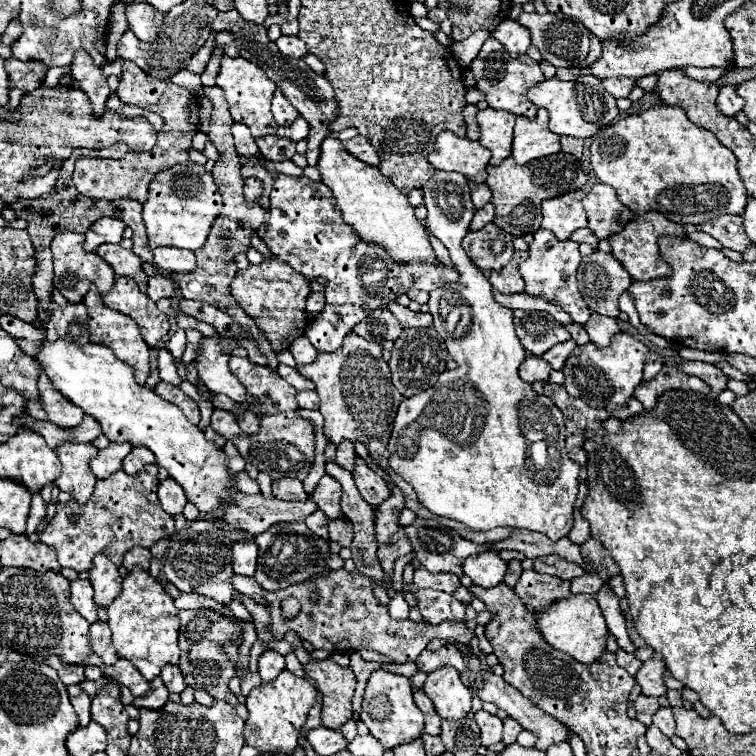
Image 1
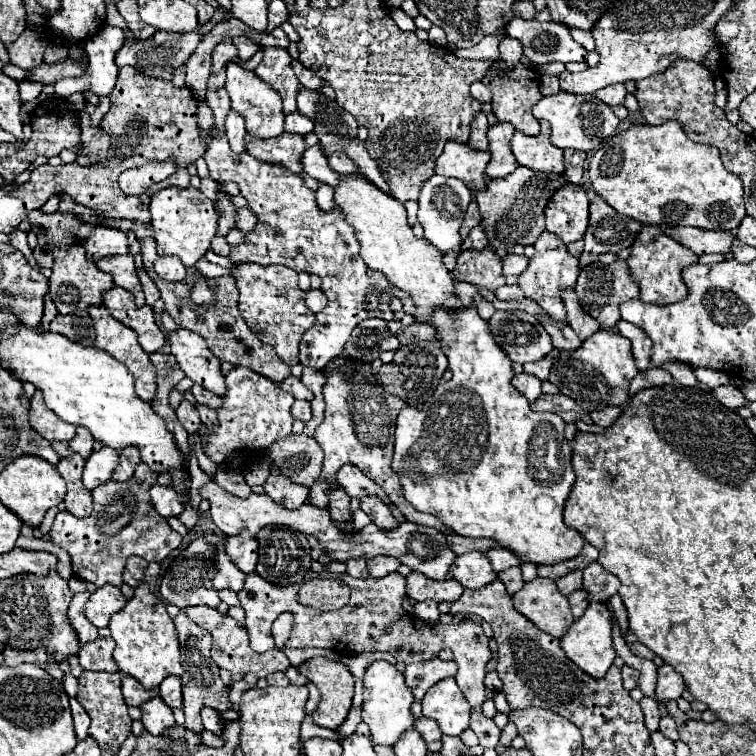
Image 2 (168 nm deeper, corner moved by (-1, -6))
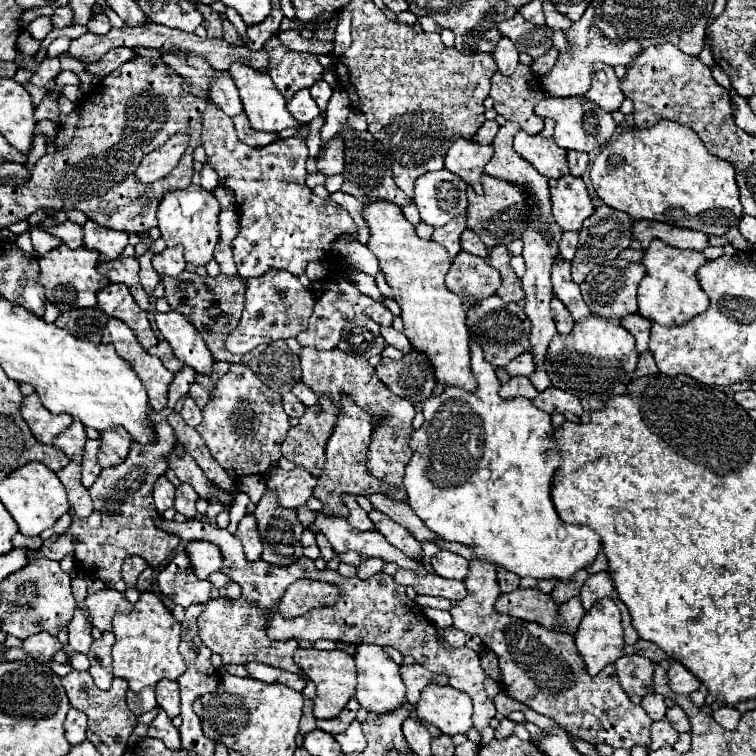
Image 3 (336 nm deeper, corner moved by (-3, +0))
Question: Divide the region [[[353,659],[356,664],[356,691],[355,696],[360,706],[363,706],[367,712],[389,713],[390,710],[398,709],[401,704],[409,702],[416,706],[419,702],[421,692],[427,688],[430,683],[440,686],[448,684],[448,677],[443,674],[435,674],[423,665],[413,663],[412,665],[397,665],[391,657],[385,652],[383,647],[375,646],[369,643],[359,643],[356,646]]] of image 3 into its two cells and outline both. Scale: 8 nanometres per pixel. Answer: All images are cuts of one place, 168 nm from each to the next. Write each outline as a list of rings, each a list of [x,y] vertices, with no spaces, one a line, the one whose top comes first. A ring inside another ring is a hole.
[[[359,643],[356,646],[353,659],[356,664],[356,691],[355,696],[360,706],[363,706],[367,712],[389,713],[390,710],[398,709],[405,703],[405,685],[400,677],[400,665],[397,665],[391,657],[385,652],[383,647],[375,646],[369,643]]]
[[[413,663],[412,665],[400,666],[400,677],[405,685],[405,700],[410,705],[416,706],[419,702],[421,692],[427,688],[430,683],[440,686],[448,684],[448,677],[443,674],[435,674],[423,665]]]

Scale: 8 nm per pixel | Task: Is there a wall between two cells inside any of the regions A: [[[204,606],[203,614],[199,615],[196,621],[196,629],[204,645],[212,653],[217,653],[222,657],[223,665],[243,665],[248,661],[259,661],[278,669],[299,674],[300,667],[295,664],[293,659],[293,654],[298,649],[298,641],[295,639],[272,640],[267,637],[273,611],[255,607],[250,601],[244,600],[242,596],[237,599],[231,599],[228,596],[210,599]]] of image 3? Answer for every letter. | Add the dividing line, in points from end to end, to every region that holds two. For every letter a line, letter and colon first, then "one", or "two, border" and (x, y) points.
A: one

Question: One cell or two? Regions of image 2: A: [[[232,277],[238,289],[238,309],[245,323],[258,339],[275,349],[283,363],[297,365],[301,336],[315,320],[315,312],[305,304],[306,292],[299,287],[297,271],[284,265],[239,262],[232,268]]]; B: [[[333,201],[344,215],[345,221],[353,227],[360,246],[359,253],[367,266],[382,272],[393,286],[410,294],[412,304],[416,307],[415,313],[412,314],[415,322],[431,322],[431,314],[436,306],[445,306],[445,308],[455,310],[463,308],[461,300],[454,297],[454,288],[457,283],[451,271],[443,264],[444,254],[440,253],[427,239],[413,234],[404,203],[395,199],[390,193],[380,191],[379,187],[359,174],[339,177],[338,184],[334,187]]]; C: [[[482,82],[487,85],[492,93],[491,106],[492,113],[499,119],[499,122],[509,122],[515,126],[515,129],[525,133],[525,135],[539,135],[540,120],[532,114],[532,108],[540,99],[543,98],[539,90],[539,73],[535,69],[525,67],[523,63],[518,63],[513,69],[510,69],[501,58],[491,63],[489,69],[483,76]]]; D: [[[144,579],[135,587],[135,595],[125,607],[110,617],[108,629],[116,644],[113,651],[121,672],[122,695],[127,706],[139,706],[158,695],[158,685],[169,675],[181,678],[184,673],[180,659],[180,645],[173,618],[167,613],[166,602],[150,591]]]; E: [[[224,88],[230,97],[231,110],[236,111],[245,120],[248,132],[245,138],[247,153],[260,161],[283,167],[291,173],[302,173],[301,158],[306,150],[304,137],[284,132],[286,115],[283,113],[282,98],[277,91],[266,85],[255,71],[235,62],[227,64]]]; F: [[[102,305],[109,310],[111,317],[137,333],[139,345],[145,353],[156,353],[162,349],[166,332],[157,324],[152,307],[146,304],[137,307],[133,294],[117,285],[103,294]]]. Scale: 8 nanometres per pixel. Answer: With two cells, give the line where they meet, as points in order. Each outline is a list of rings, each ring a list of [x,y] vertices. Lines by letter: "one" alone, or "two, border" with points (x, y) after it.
A: one
B: one
C: one
D: two, border (121, 672), (132, 676), (146, 688), (154, 687), (156, 689)
E: two, border (284, 132), (267, 139), (248, 134)
F: one

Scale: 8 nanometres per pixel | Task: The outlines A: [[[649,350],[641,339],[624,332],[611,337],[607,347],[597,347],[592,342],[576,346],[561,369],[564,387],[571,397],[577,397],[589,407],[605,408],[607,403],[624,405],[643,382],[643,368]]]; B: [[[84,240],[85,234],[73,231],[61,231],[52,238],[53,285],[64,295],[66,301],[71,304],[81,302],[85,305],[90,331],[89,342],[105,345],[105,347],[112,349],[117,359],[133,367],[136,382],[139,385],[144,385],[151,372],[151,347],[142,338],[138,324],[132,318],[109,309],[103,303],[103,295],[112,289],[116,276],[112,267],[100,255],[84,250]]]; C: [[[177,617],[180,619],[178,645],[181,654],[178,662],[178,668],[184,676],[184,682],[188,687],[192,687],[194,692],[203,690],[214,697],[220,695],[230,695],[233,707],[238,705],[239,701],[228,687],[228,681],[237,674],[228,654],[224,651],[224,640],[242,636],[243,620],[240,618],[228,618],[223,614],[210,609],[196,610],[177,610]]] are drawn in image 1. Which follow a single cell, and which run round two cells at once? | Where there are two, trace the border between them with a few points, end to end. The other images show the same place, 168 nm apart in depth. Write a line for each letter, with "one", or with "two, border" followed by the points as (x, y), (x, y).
A: one
B: two, border (102, 296), (92, 285), (84, 293), (83, 299), (80, 301)
C: one

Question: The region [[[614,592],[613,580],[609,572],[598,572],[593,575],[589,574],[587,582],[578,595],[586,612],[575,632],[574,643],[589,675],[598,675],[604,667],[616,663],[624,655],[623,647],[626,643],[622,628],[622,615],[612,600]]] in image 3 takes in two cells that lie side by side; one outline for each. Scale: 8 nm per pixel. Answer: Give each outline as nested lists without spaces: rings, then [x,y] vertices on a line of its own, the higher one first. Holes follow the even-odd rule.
[[[609,572],[589,574],[587,582],[583,585],[580,595],[581,604],[586,612],[589,612],[596,601],[603,598],[612,598],[614,594],[613,580]]]
[[[612,598],[596,601],[590,611],[585,612],[579,628],[575,632],[574,643],[583,658],[589,675],[598,675],[604,667],[616,663],[624,655],[623,647],[626,643],[622,628],[622,615],[619,611]]]

